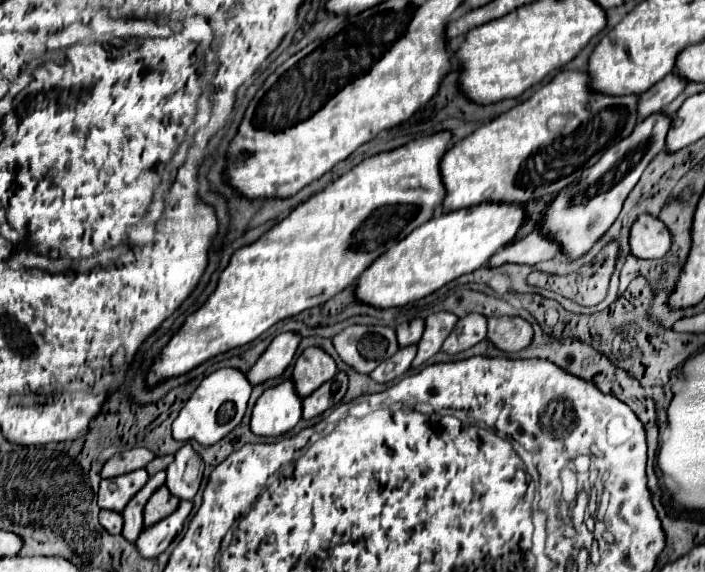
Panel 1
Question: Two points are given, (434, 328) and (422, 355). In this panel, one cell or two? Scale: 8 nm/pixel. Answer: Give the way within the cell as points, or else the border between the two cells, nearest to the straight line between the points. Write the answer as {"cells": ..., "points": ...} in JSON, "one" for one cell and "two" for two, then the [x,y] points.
{"cells":"one","points":[[434,347],[424,355]]}

